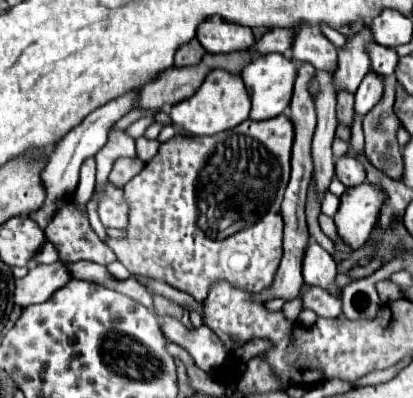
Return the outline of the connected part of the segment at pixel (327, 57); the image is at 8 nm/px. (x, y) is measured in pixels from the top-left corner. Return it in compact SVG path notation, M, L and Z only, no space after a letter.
M300 27L292 45L294 57L302 63L310 63L316 71L334 73L338 69L338 49L320 33L308 27Z

